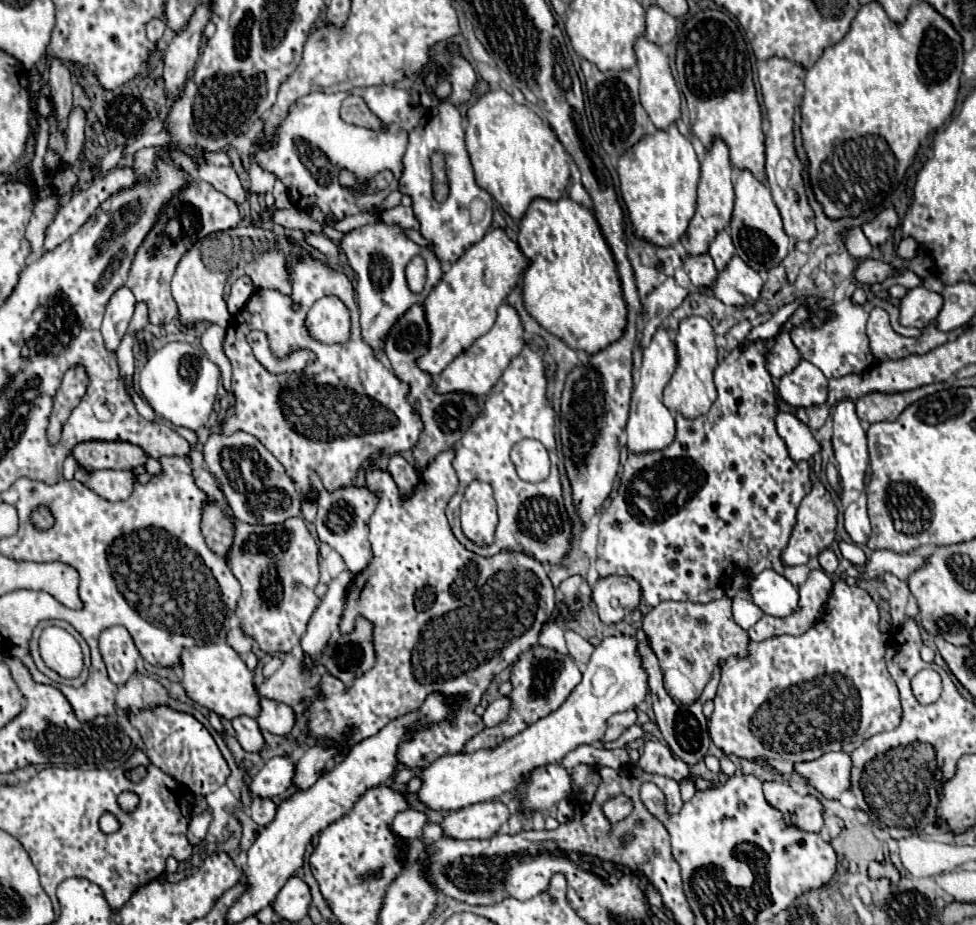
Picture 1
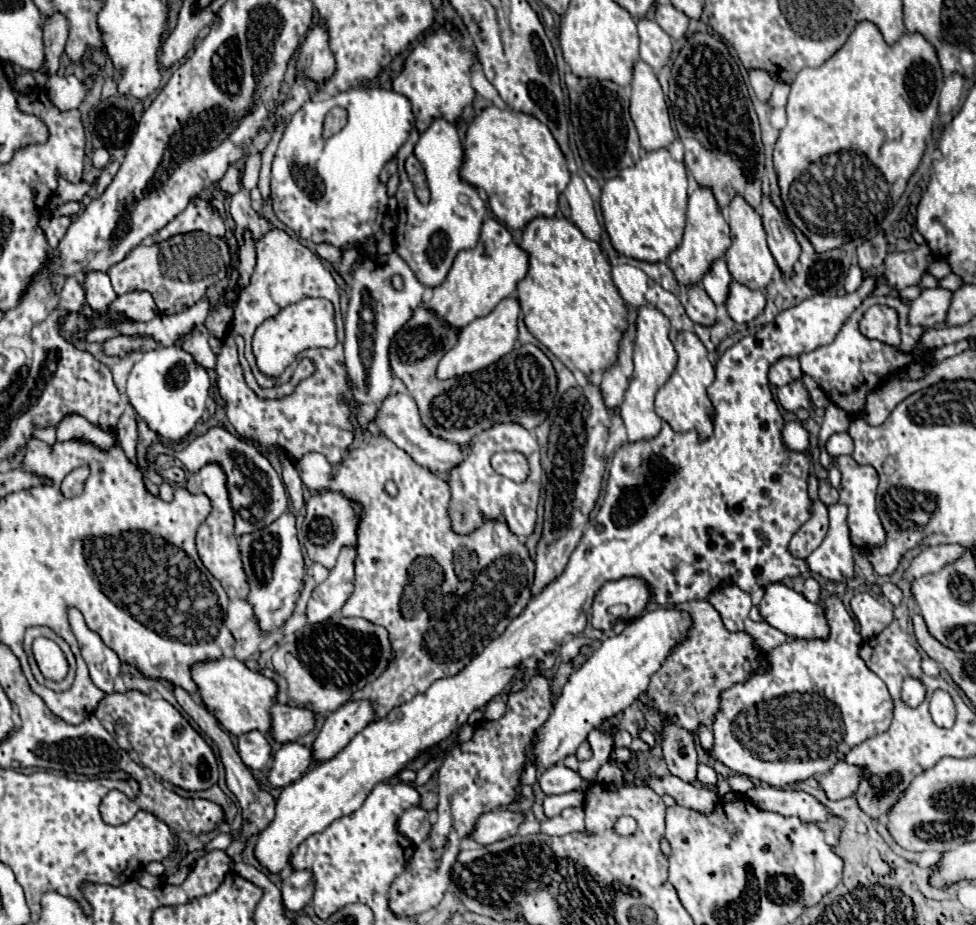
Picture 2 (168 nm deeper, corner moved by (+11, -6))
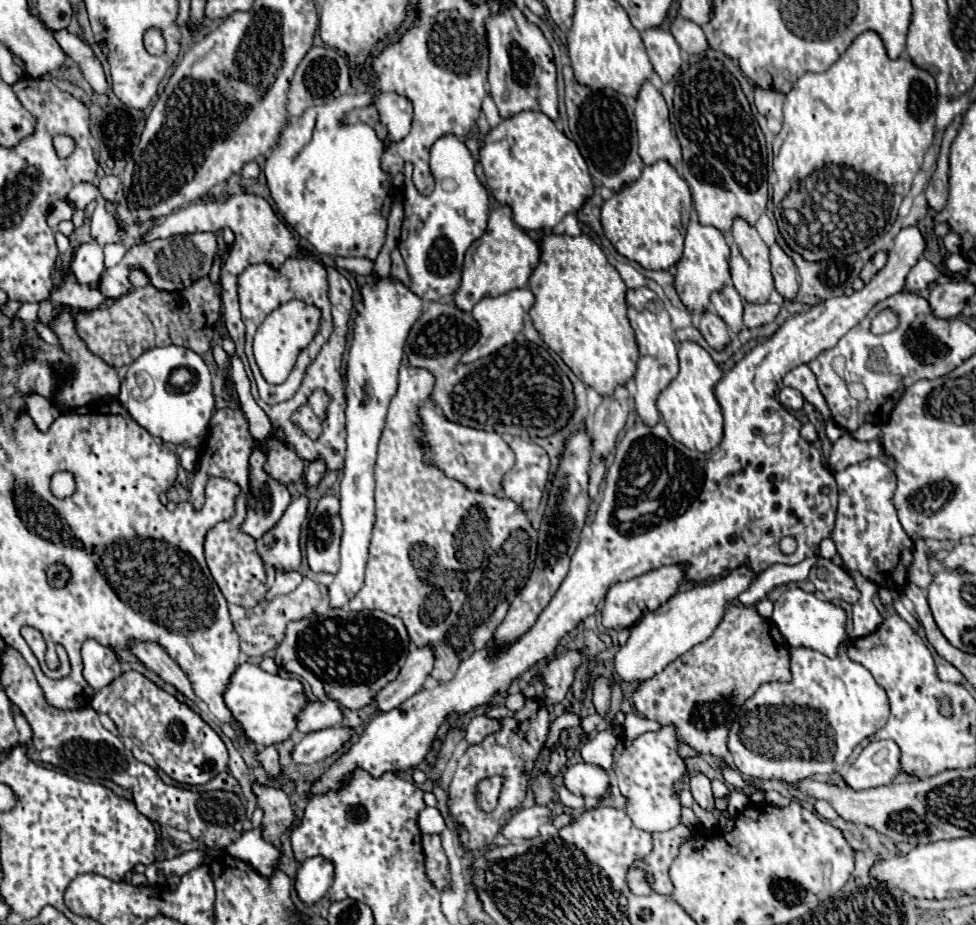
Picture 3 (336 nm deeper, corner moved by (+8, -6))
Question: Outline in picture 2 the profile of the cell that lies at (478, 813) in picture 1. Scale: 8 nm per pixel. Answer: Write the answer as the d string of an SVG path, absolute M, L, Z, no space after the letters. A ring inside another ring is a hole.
M492 810L480 816L472 838L480 844L492 844L502 838L508 838L518 832L518 826L526 820L524 812L512 812L512 810Z

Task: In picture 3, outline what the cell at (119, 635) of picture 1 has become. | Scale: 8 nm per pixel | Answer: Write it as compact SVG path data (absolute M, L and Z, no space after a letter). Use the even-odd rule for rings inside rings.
M85 640L81 646L83 676L93 690L101 690L121 674L121 664L113 648L99 644L97 640Z

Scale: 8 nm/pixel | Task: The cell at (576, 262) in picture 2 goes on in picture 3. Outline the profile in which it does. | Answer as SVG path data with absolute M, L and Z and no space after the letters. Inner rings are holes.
M547 232L541 242L541 260L529 278L535 304L529 310L535 330L561 356L571 372L601 396L625 384L637 366L637 342L627 318L625 284L603 250L587 236Z

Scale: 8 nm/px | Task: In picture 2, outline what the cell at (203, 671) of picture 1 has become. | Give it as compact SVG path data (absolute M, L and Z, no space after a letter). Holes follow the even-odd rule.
M230 656L194 666L192 678L200 688L200 696L206 708L216 716L216 720L224 730L228 730L234 736L242 736L252 730L258 730L262 734L270 732L272 724L270 708L276 702L276 692L278 692L278 684L274 680L266 678L260 672L248 670L244 662Z

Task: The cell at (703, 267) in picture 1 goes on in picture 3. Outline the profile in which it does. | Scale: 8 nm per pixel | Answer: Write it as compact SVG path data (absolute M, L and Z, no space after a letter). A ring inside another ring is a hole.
M705 310L701 314L699 330L701 330L703 338L707 340L707 344L711 344L711 348L723 348L723 344L727 344L727 340L729 340L725 322L711 310Z

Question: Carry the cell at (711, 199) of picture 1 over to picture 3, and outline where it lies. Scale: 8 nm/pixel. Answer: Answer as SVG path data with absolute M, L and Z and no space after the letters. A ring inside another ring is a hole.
M689 222L685 236L685 250L677 262L675 290L683 304L693 312L703 312L709 306L711 292L723 288L731 280L729 276L729 244L725 234L715 226L703 226L701 222Z

